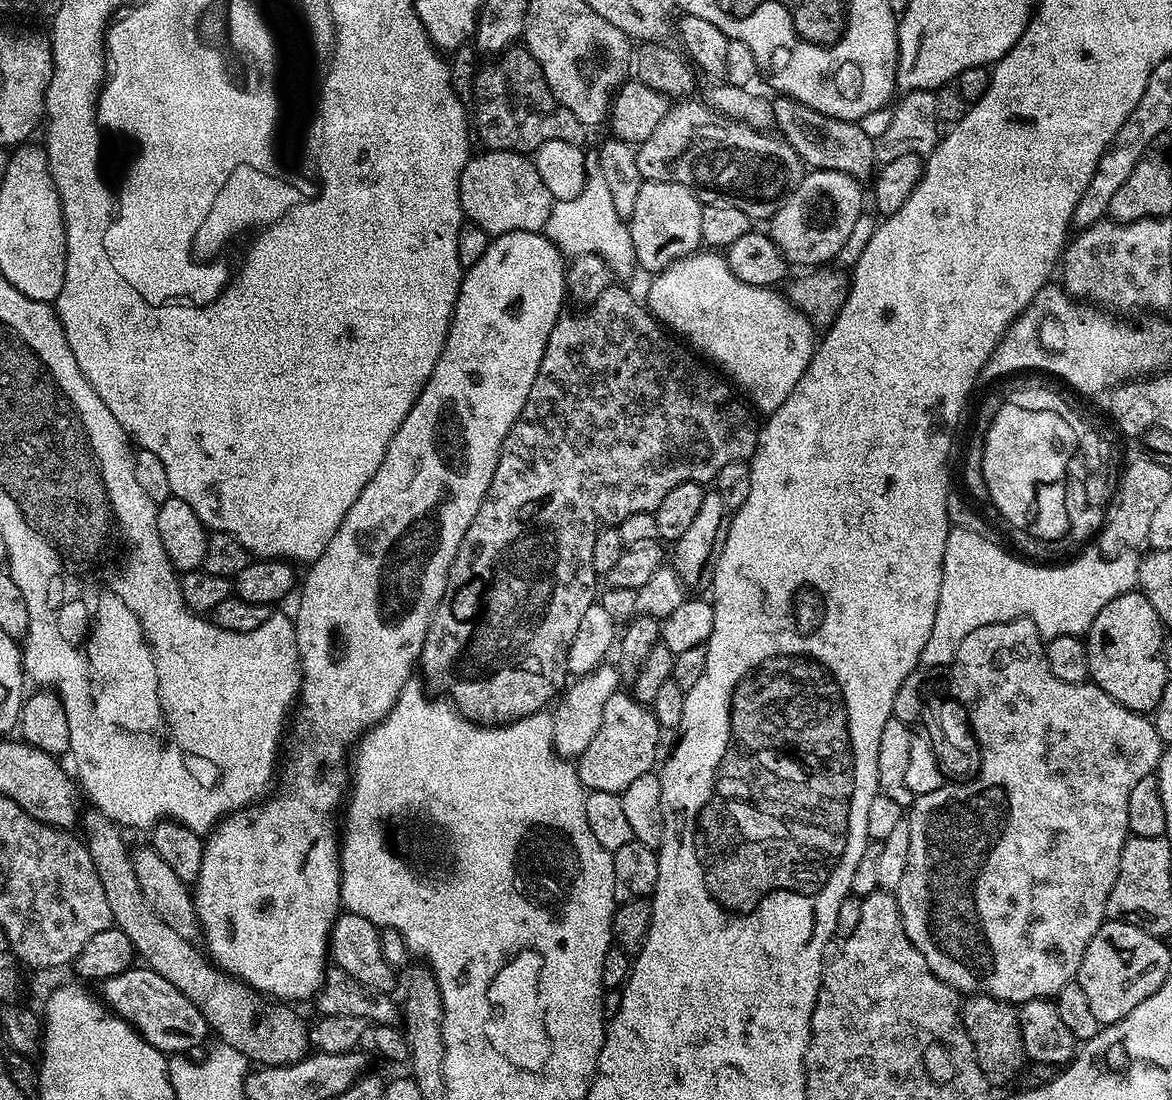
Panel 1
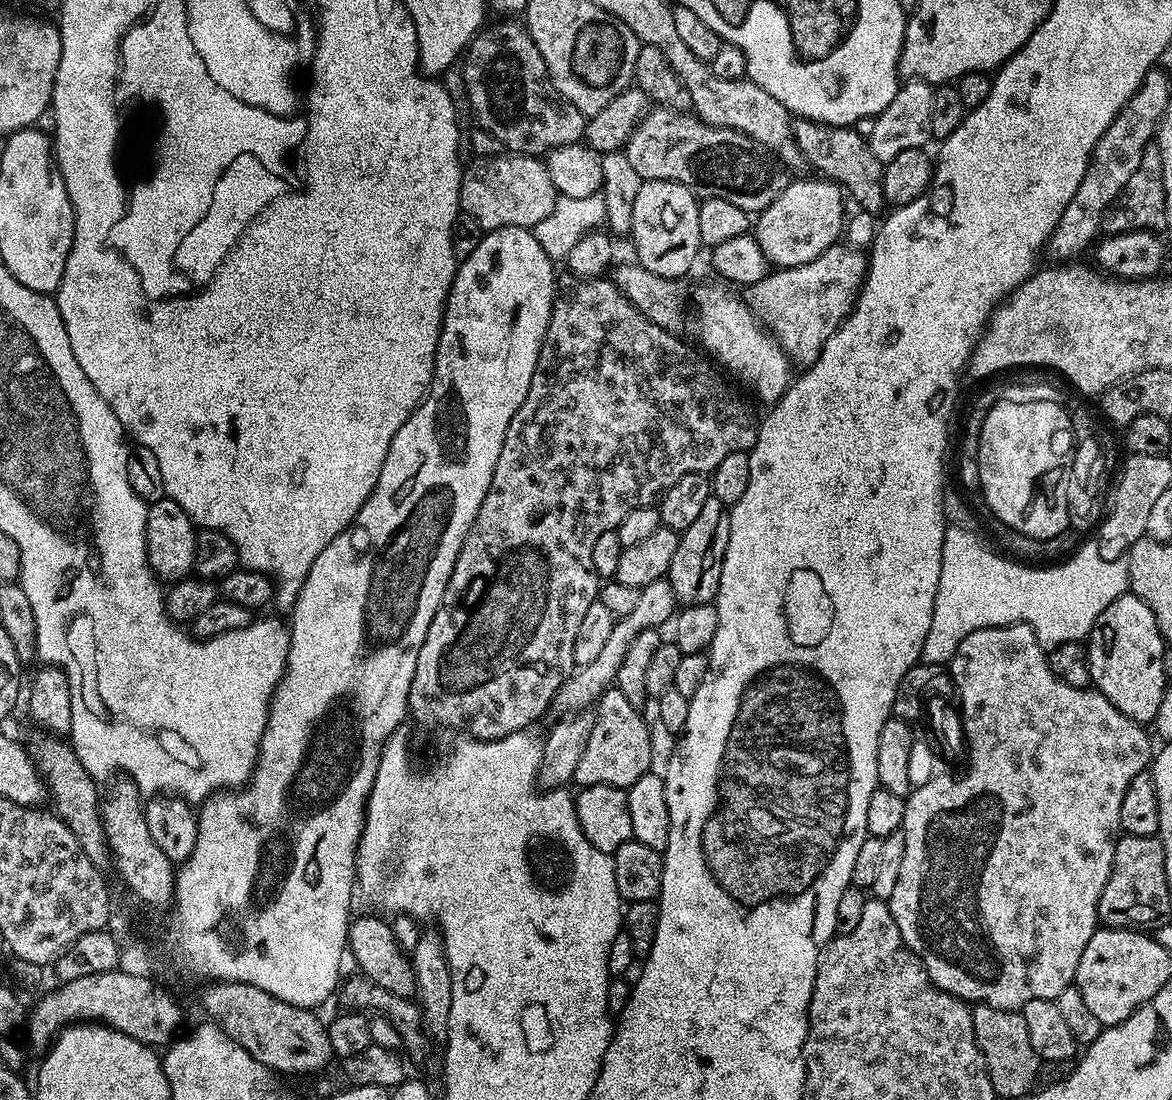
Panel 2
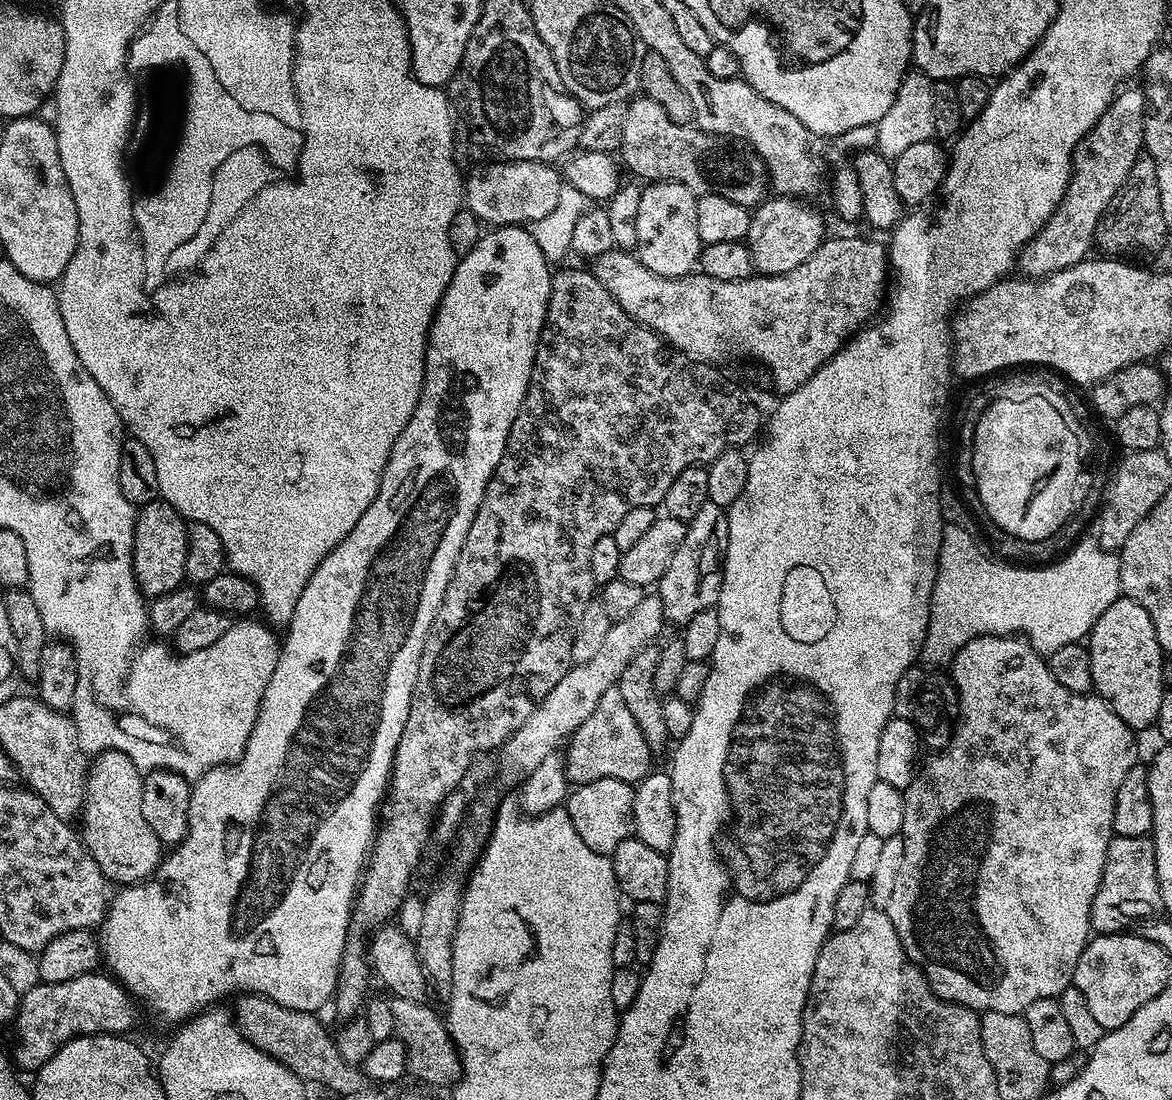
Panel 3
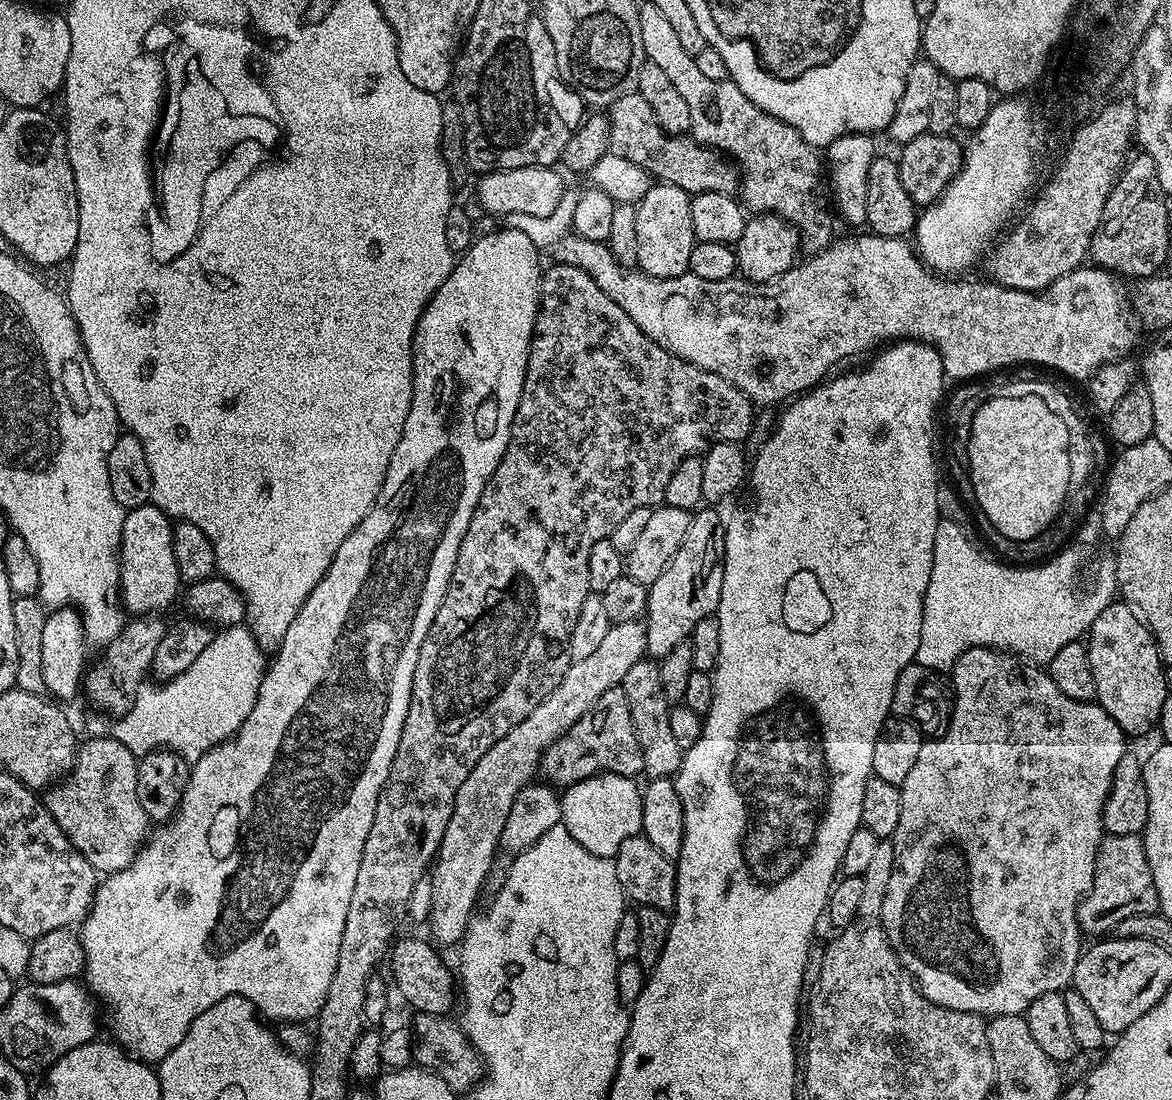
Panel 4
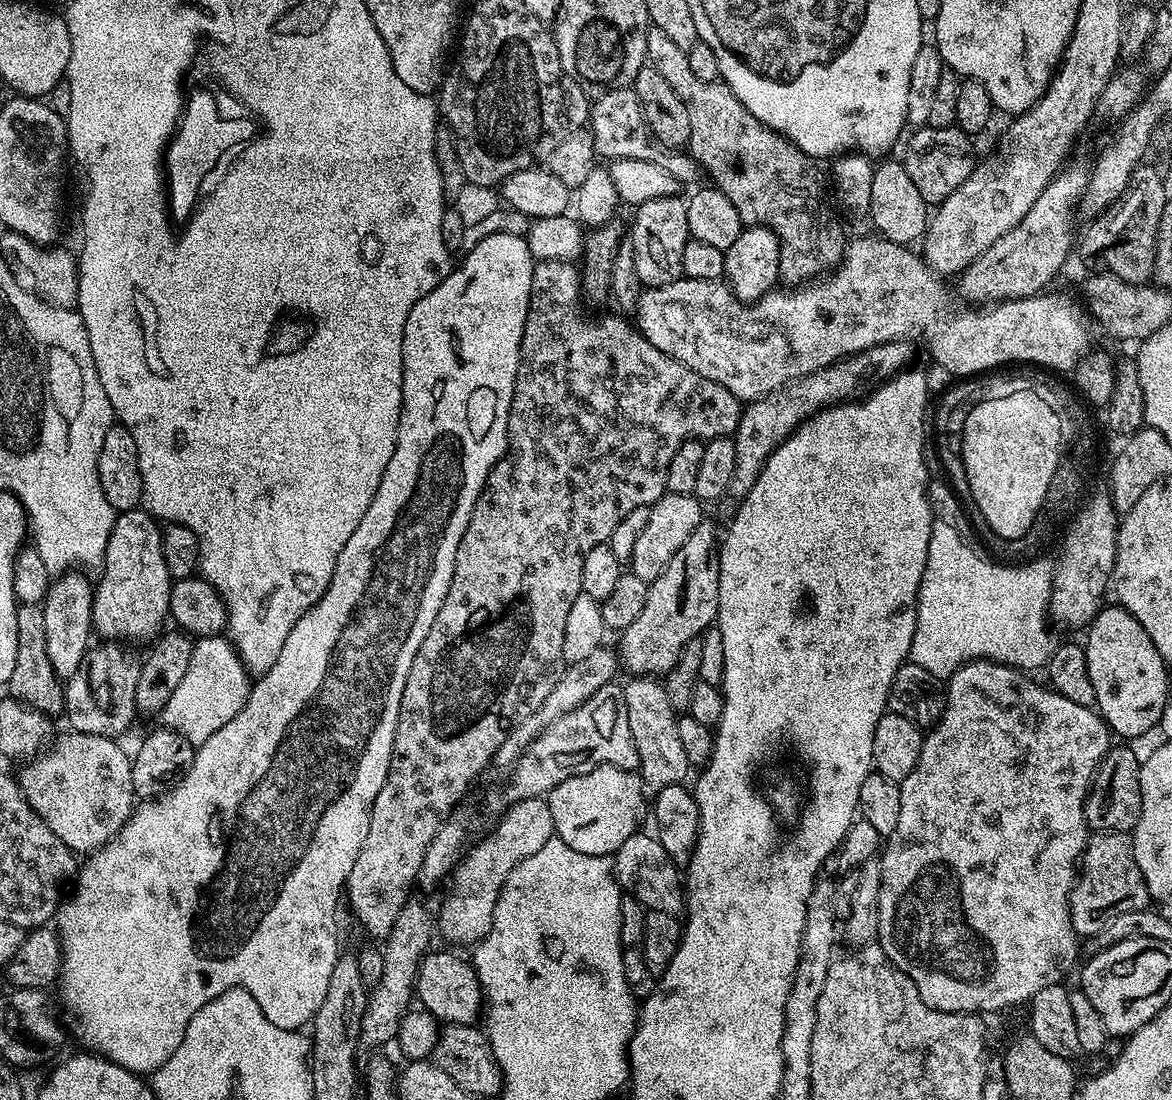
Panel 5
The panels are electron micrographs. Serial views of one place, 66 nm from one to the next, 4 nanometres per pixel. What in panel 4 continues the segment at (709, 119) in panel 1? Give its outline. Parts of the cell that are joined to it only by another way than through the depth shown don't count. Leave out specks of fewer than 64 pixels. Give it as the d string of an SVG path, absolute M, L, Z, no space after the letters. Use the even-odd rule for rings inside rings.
M631 92L618 98L607 109L606 115L610 126L608 142L611 151L617 156L626 158L626 162L642 166L648 175L657 181L673 184L690 194L698 192L732 194L737 191L737 169L715 148L697 144L691 135L672 136L666 130L662 130L662 126L658 126L658 118L654 118L654 110L650 110L650 102L646 102L646 98L642 98L640 92Z

